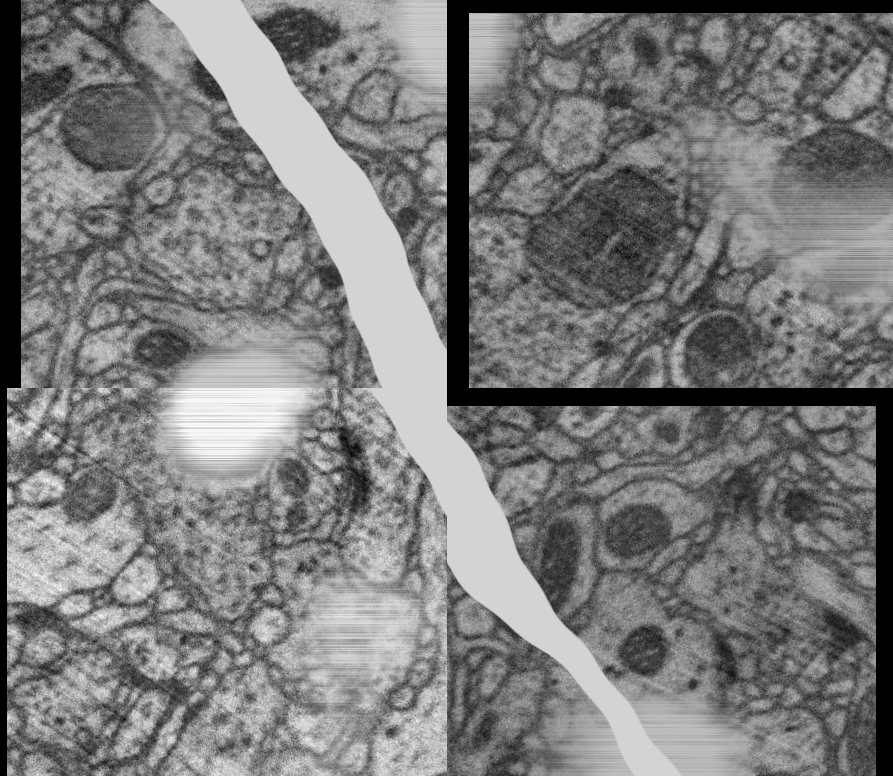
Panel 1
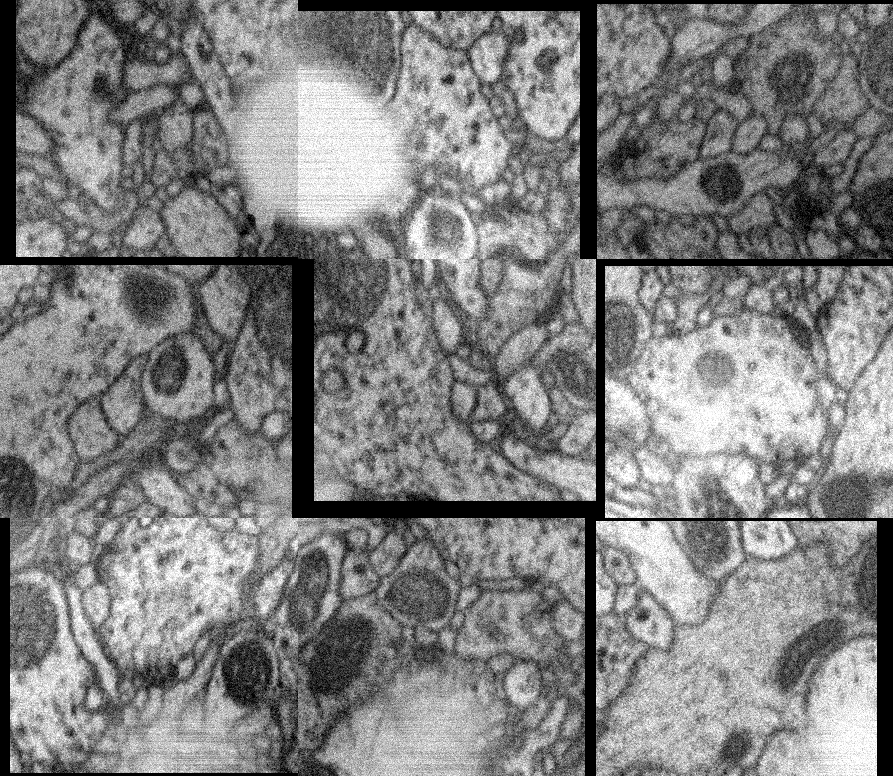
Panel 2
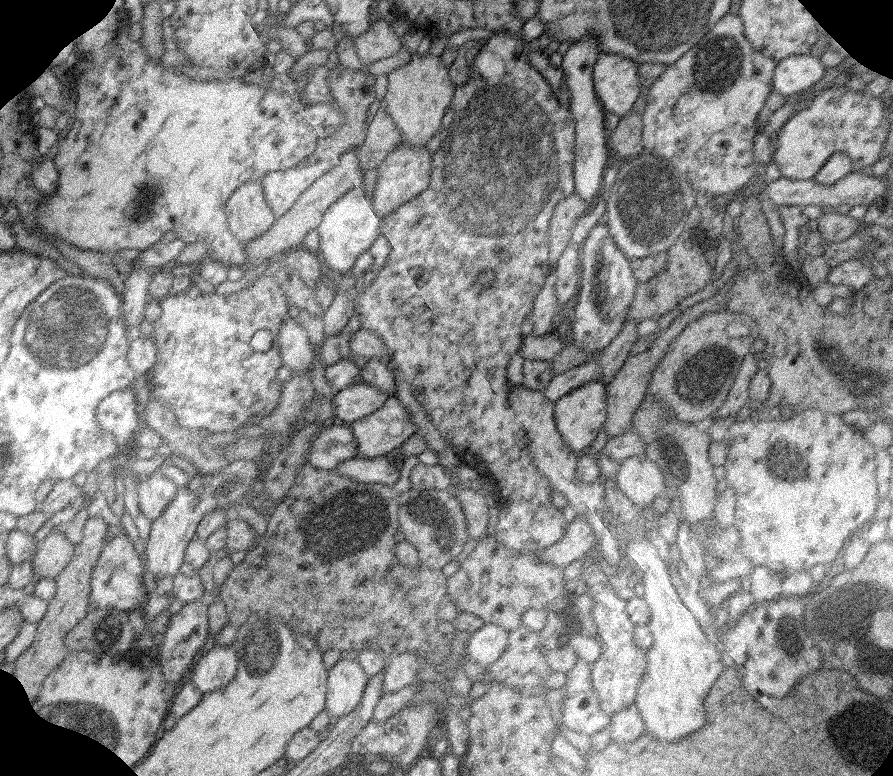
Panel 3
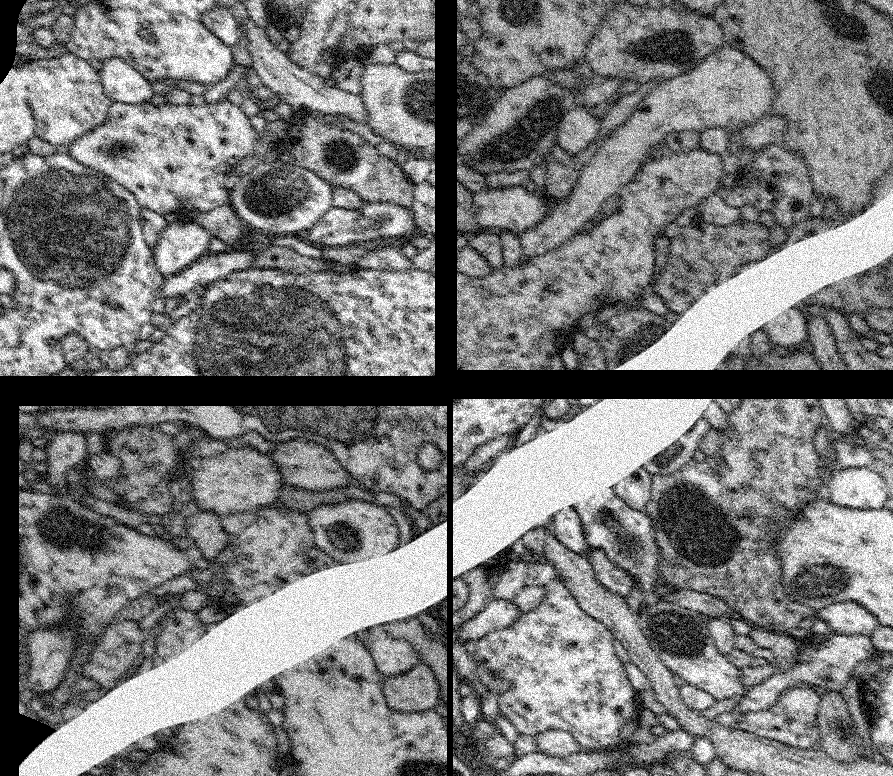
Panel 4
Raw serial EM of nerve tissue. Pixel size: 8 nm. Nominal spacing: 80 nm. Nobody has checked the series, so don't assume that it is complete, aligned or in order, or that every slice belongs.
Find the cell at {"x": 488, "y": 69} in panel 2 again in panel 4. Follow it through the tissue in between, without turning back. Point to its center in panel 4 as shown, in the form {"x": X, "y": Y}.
{"x": 122, "y": 81}

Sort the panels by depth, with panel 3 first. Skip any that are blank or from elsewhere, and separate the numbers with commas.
3, 1, 4, 2

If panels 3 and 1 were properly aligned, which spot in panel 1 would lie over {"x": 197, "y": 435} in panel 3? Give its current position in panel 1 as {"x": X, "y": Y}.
{"x": 164, "y": 289}

